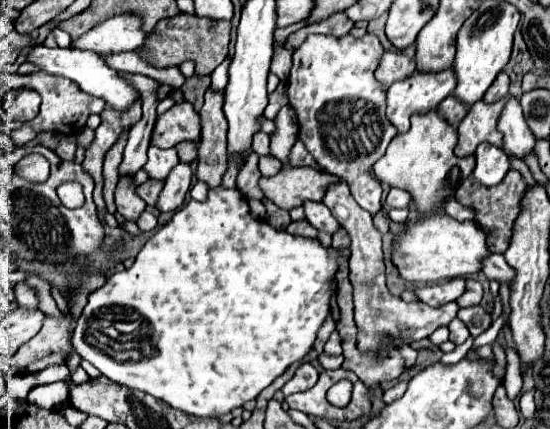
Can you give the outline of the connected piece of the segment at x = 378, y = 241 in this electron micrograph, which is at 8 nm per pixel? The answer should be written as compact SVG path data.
M338 180L326 188L322 202L330 208L332 216L348 230L350 234L350 282L354 286L354 320L358 324L358 348L378 352L380 336L390 334L394 344L414 342L428 338L438 326L448 326L456 318L458 304L448 302L440 308L430 308L426 304L406 304L398 296L392 296L384 282L384 252L382 236L372 224L372 214L362 210L350 194L350 188L344 180Z

